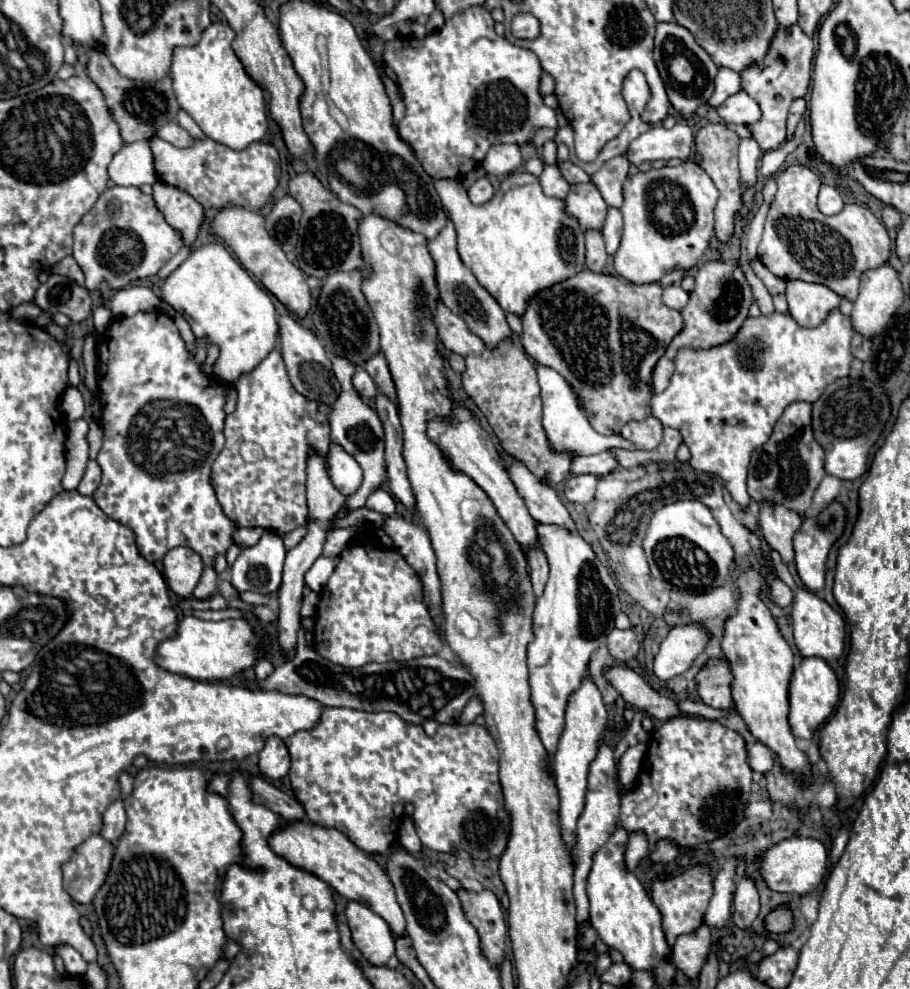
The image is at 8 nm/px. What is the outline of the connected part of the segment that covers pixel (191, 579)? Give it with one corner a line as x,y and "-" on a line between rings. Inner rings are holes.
187,546
173,548
163,558
163,574
169,588
179,598
191,598
193,588
203,574
203,560
195,550

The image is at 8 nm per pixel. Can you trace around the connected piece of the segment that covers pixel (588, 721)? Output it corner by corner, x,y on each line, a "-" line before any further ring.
585,674
581,680
581,686
569,696
569,706
565,710
565,730
561,734
561,742
557,746
557,754
553,756
553,770
557,776
557,788
561,796
561,806
559,806
559,824
561,824
561,834
571,850
575,842
575,824
577,816
583,810
585,804
585,792
587,792
587,768
591,760
597,754
597,746
601,742
601,734
607,724
607,708
601,700
601,692
597,690
591,674

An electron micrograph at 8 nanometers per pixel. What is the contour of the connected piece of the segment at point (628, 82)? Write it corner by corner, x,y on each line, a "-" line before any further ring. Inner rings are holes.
639,70
629,72
629,76
625,78
623,98
627,100
633,116
643,112
643,108
645,108
645,104
647,104
647,100
649,100
649,88
647,88
645,76
643,76

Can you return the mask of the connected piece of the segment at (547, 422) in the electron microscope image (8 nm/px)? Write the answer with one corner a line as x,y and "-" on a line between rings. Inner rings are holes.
539,366
537,378
539,378
539,386
541,386
541,400
543,400
543,430
549,438
553,452
559,452
559,454
571,452
573,456
587,456
587,454
599,454
599,452
615,448
615,446
629,448
629,450
633,448
633,444
621,436
615,436
615,434
601,436
591,428
585,410
577,404
577,398
573,394
571,386
565,382
565,378
561,374
557,374
551,368

